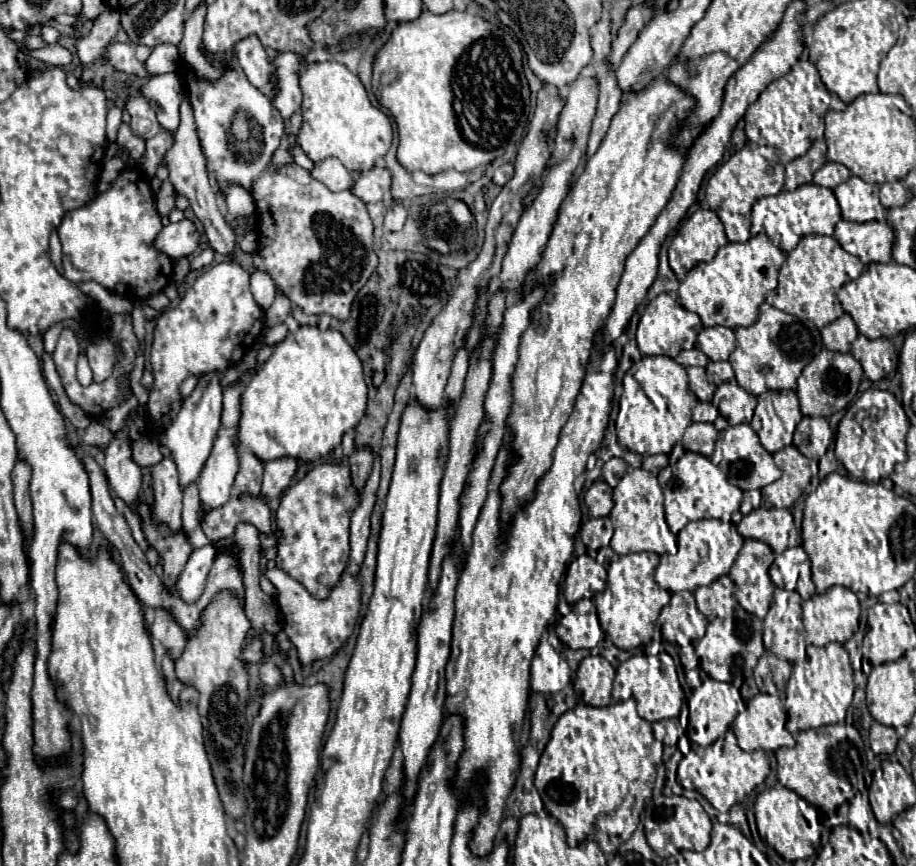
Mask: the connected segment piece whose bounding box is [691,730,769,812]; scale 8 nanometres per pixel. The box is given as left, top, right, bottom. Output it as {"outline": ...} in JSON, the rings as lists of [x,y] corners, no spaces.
{"outline":[[[729,730],[715,744],[703,750],[701,762],[691,770],[691,780],[695,790],[701,792],[713,808],[717,808],[719,812],[727,812],[733,804],[743,802],[745,796],[767,778],[767,774],[769,774],[769,760],[765,752],[763,750],[743,752],[737,746],[733,732]]]}

